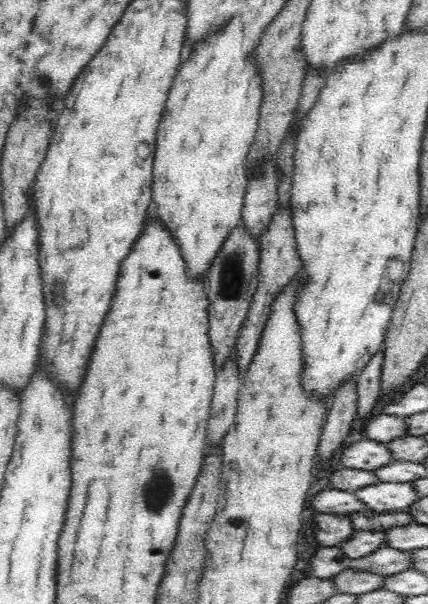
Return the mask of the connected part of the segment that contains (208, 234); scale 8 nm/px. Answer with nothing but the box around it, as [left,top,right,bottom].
[150,17,264,277]

